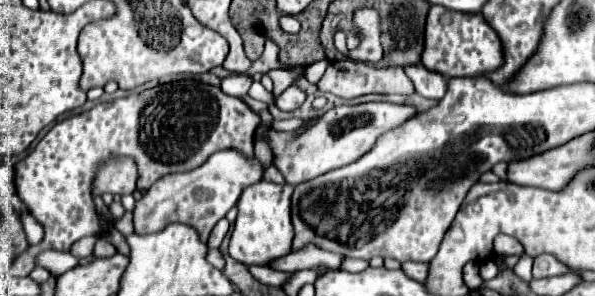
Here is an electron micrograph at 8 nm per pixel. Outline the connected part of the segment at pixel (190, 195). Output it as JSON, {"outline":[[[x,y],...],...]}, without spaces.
{"outline":[[[223,150],[215,152],[215,156],[209,156],[209,160],[203,166],[191,172],[167,174],[161,180],[157,180],[137,202],[133,212],[135,232],[159,232],[161,228],[165,228],[165,224],[179,220],[193,226],[201,234],[201,238],[207,240],[213,226],[237,204],[237,198],[243,192],[243,188],[259,182],[263,172],[265,168],[255,156],[249,158],[235,150]]]}

